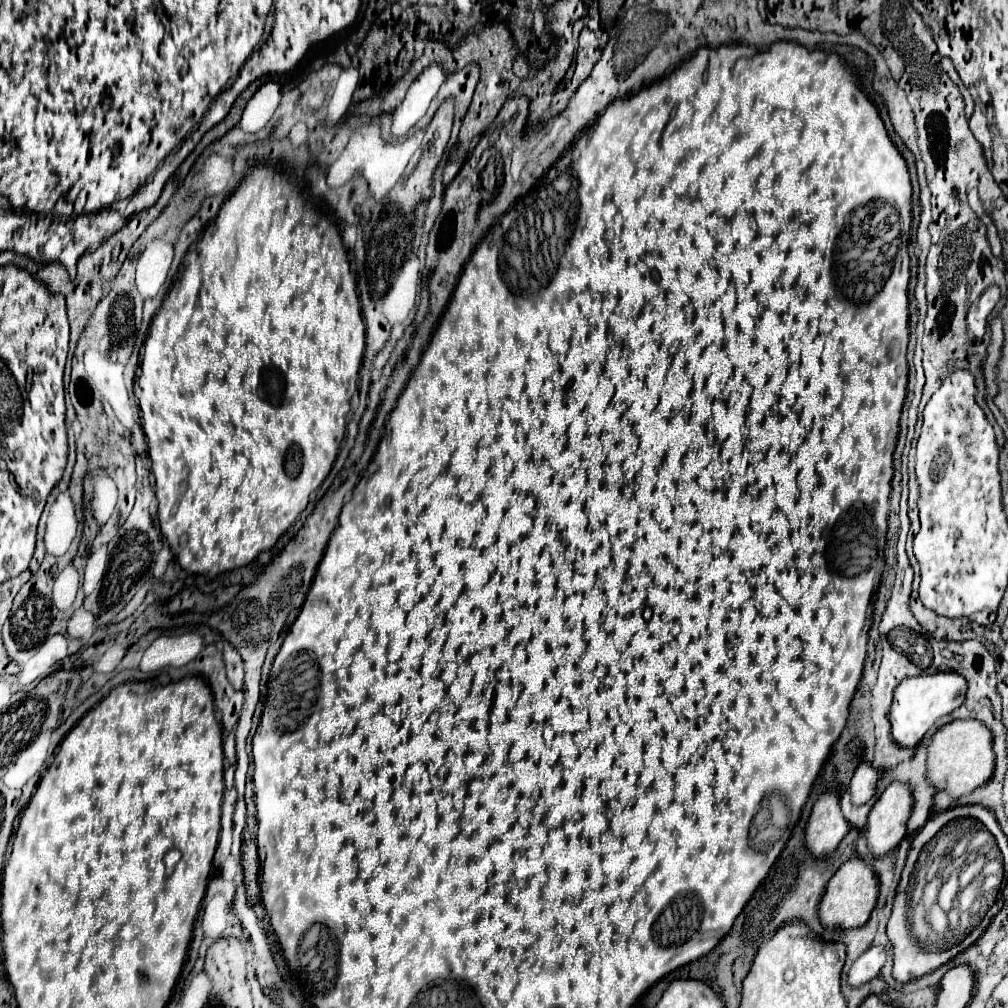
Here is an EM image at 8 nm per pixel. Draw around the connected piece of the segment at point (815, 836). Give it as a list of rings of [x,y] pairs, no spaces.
[[[823,793],[813,805],[807,829],[805,843],[813,857],[831,855],[841,839],[849,833],[849,823],[841,813],[839,797],[835,793]]]

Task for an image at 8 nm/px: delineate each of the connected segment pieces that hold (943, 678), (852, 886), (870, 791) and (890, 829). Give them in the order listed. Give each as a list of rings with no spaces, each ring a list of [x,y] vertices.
[[[933,673],[933,675],[921,675],[921,677],[909,677],[903,683],[895,687],[893,703],[889,707],[889,723],[891,723],[891,735],[897,745],[901,747],[917,747],[923,735],[929,731],[929,727],[949,711],[957,709],[967,691],[967,681],[957,673]]]
[[[859,857],[849,859],[843,863],[843,867],[833,875],[833,879],[827,885],[827,891],[819,905],[819,917],[821,925],[825,929],[855,929],[867,923],[879,893],[879,881],[873,873],[873,869]]]
[[[861,763],[849,785],[851,801],[855,805],[865,805],[877,793],[877,779],[879,779],[879,771],[873,769],[869,763]]]
[[[893,781],[873,805],[865,839],[873,857],[885,857],[891,853],[907,833],[907,819],[913,811],[913,793],[905,783]]]

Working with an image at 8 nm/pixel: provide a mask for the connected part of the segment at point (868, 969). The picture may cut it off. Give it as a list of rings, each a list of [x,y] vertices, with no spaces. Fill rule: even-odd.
[[[869,947],[869,951],[865,951],[851,967],[847,983],[851,987],[861,987],[865,983],[869,983],[871,979],[879,977],[879,971],[883,967],[887,959],[887,951],[885,947]]]

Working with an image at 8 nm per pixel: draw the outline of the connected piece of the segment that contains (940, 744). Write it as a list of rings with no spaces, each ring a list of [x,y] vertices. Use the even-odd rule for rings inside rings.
[[[977,719],[951,721],[943,725],[927,747],[927,779],[935,791],[945,791],[953,801],[985,785],[995,771],[995,753],[993,753],[993,735]]]

